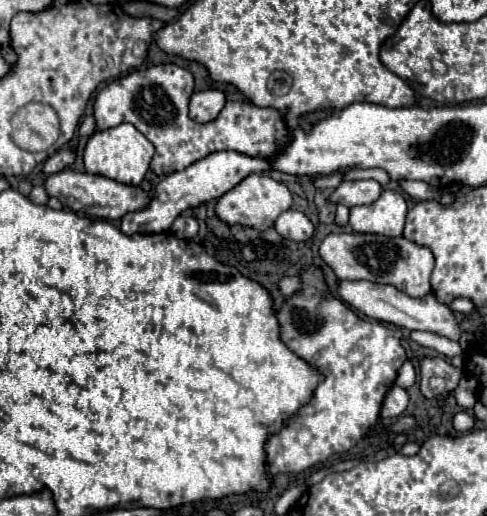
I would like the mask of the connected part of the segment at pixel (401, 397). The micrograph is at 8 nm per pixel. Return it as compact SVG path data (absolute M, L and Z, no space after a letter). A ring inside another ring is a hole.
M395 385L389 389L385 396L380 416L382 419L398 417L404 412L408 404L409 395L407 390Z

